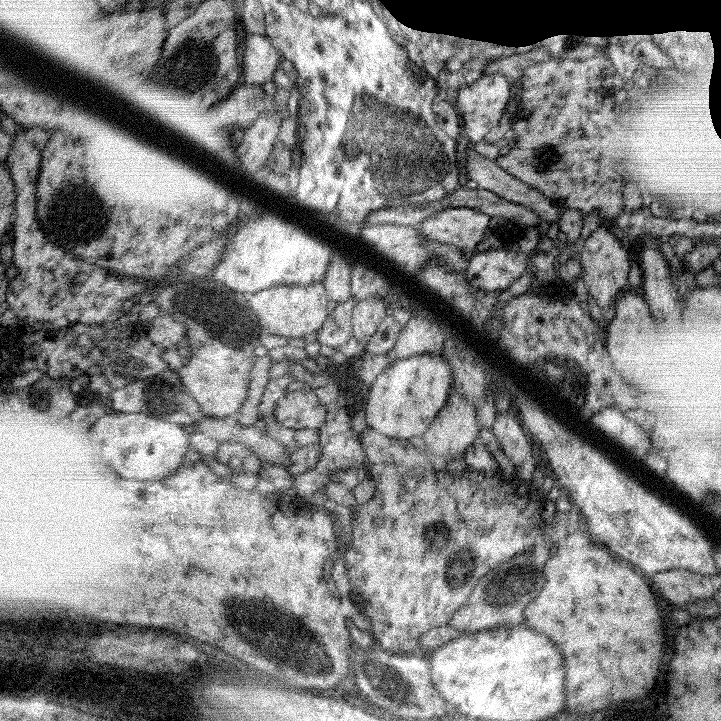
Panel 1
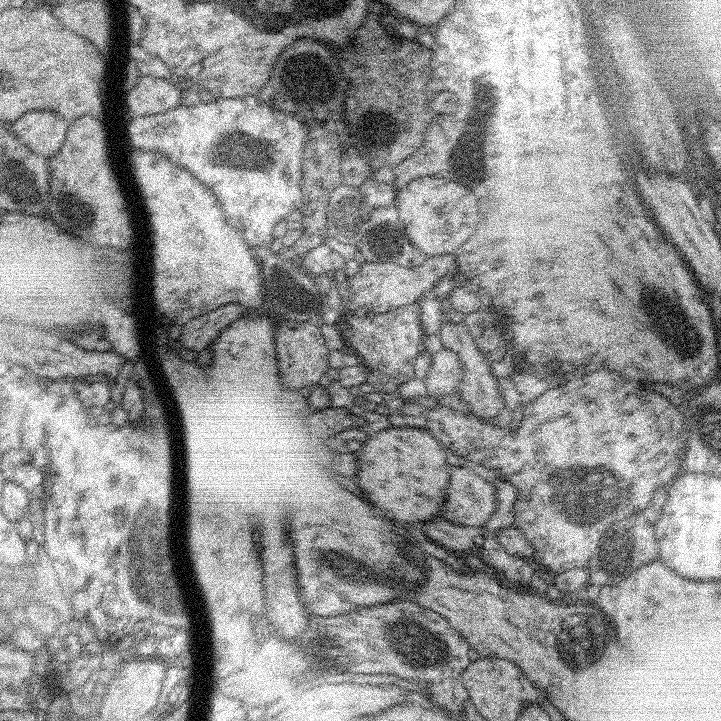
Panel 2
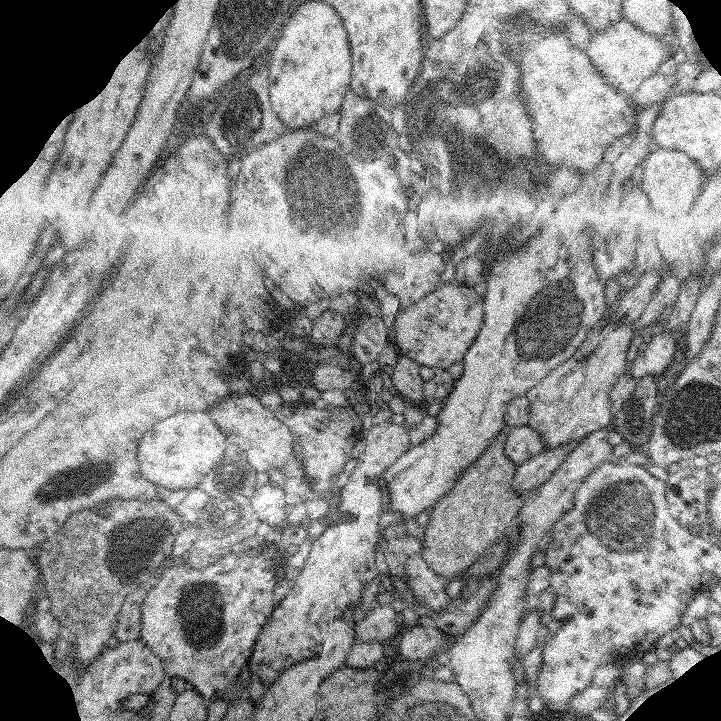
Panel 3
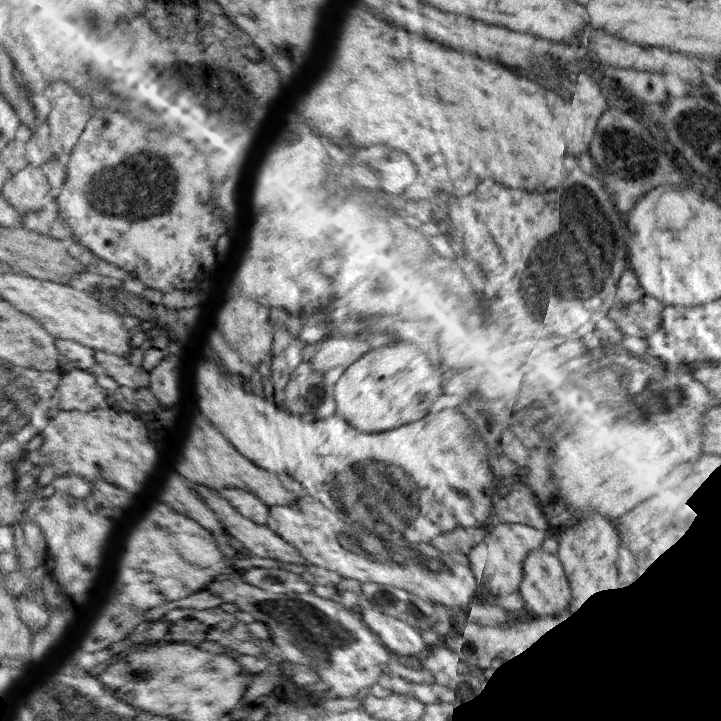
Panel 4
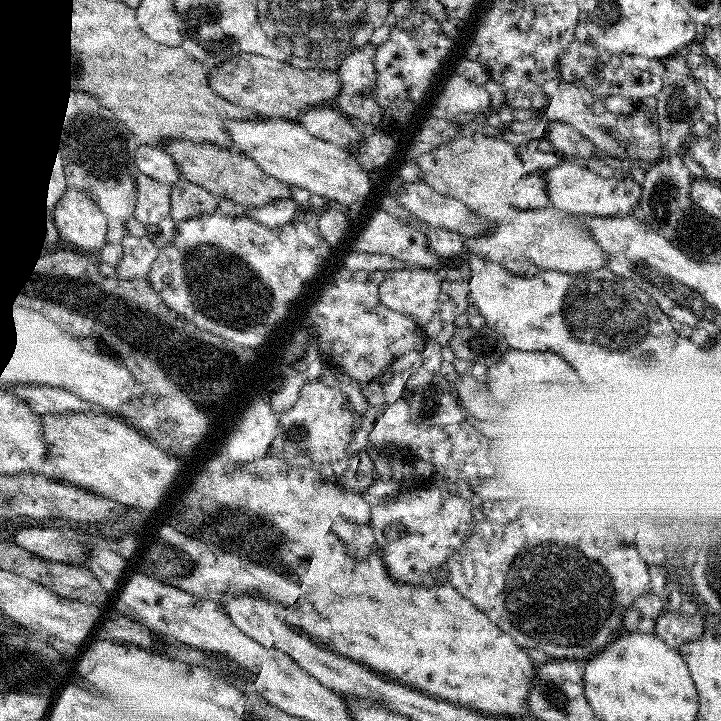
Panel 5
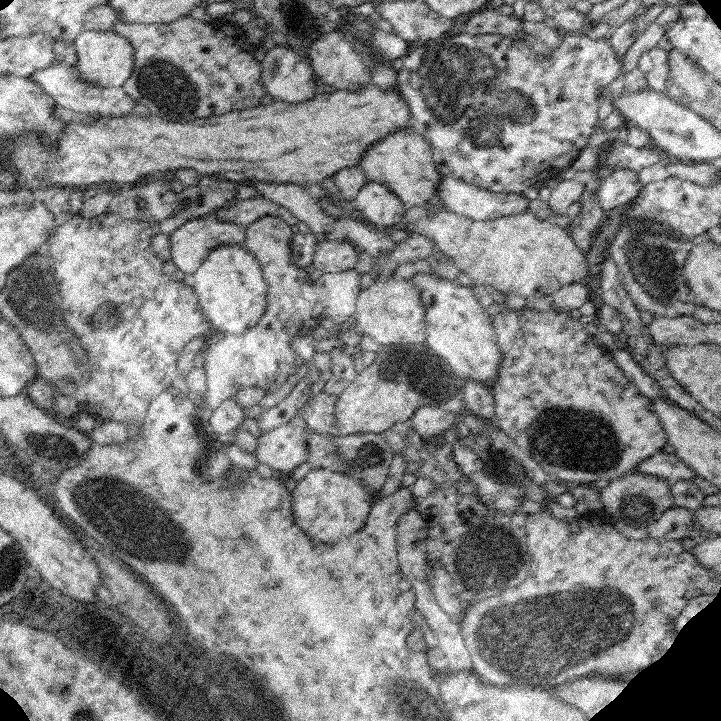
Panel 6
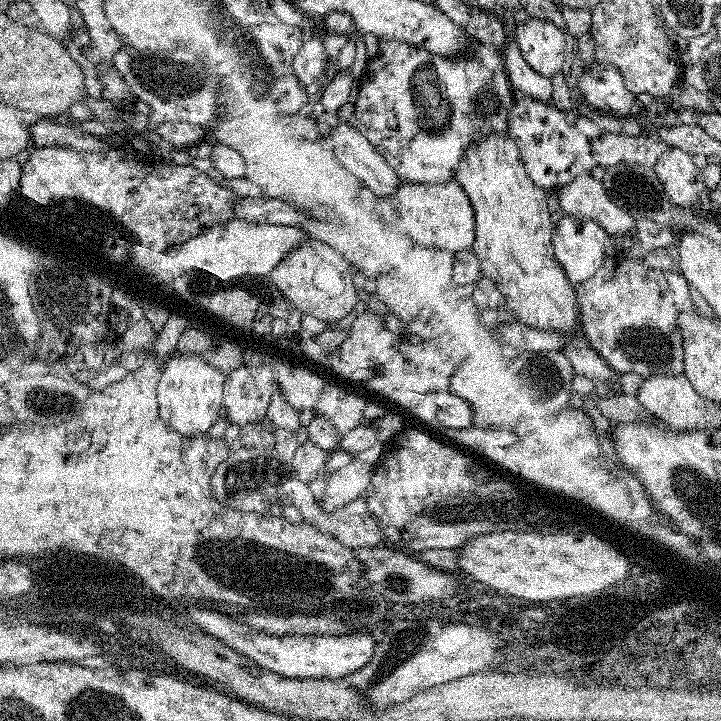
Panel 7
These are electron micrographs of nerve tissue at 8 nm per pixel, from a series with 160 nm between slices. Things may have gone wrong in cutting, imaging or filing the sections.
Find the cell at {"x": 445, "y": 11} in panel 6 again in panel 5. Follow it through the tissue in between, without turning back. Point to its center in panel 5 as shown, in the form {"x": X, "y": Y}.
{"x": 647, "y": 22}

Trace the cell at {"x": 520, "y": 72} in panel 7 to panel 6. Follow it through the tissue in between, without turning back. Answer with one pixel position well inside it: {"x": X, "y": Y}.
{"x": 412, "y": 21}

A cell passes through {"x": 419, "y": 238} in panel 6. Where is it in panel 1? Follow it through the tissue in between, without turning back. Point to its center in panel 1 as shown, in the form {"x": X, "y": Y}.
{"x": 336, "y": 279}

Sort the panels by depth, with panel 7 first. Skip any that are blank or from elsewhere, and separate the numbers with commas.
7, 6, 1, 2, 3, 4, 5

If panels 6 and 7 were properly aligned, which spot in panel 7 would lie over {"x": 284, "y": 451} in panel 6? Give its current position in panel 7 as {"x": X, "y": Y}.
{"x": 258, "y": 408}

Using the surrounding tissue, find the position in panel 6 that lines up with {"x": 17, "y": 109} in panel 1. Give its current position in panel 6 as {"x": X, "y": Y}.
{"x": 684, "y": 457}

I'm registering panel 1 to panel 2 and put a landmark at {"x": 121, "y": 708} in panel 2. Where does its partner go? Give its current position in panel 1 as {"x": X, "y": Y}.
{"x": 503, "y": 81}

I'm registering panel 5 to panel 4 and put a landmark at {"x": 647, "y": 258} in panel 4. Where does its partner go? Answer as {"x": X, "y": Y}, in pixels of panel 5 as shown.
{"x": 608, "y": 649}

